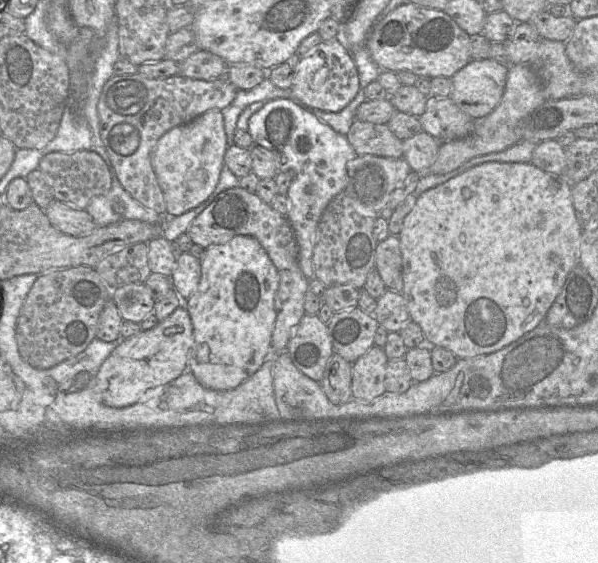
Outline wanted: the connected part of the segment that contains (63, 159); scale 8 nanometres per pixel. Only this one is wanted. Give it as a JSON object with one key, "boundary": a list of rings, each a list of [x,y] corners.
{"boundary":[[[52,152],[41,159],[38,170],[42,173],[55,200],[78,209],[85,209],[93,197],[104,195],[111,189],[112,179],[109,169],[104,160],[94,152]]]}

